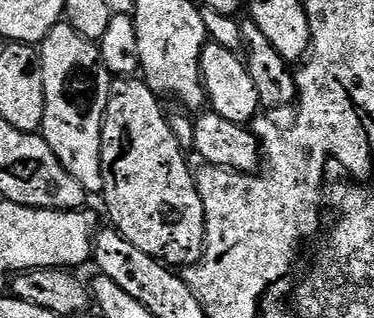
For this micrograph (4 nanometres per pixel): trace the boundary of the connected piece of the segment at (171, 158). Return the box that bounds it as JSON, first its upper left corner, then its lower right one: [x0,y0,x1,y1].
[101,78,205,269]

